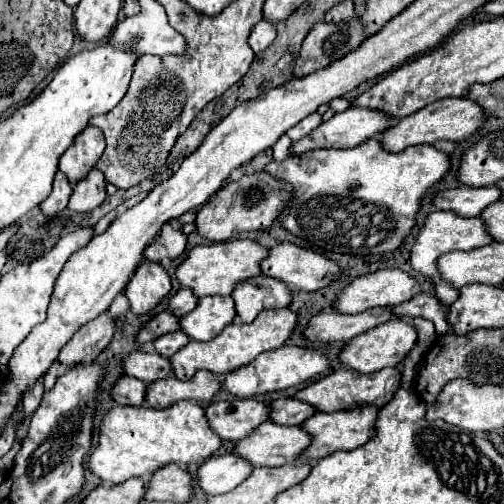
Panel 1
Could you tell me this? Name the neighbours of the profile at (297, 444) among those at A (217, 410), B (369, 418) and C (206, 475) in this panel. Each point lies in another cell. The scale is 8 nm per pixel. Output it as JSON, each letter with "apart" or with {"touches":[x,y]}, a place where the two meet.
{"A":{"touches":[253,432]},"B":{"touches":[309,444]},"C":{"touches":[244,457]}}

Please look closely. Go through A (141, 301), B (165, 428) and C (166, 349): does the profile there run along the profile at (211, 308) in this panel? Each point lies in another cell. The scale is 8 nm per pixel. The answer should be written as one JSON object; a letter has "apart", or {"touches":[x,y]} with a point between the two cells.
{"A":"apart","B":"apart","C":{"touches":[187,333]}}

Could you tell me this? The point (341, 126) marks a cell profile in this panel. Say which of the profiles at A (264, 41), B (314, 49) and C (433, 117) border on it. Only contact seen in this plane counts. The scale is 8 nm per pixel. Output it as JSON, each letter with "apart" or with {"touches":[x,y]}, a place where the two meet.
{"A":"apart","B":"apart","C":{"touches":[387,128]}}

